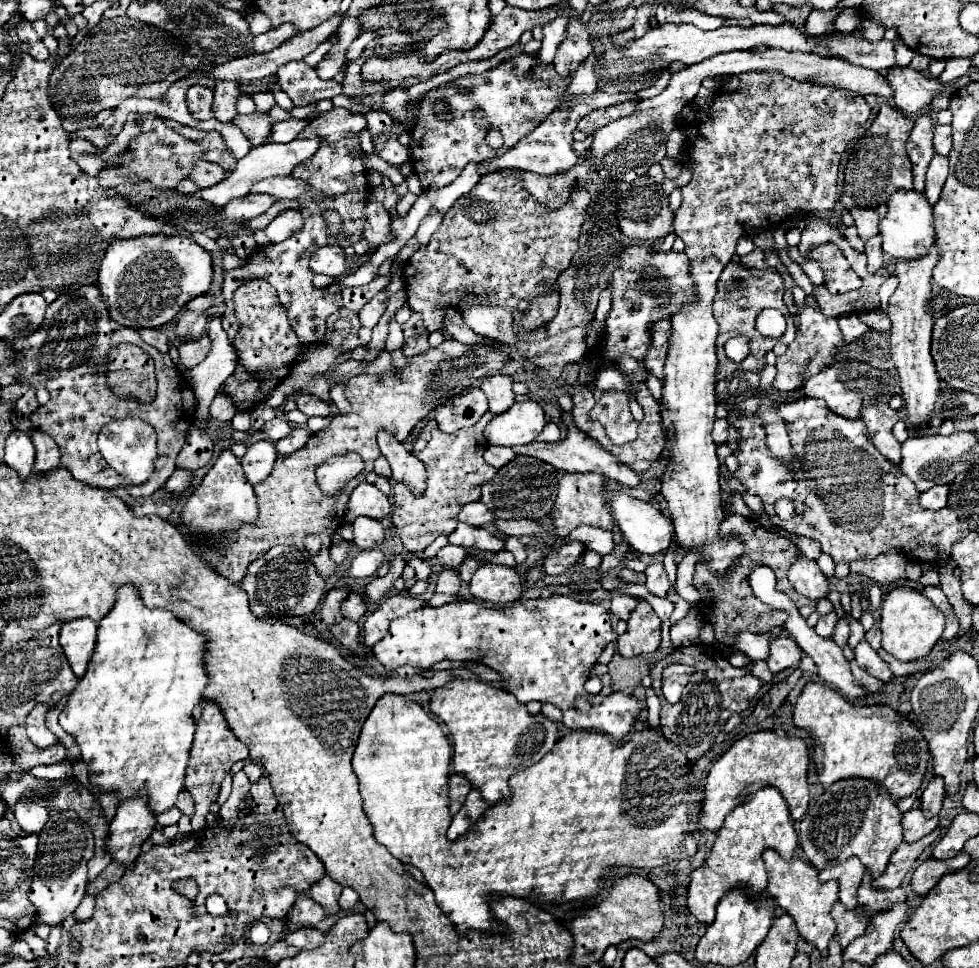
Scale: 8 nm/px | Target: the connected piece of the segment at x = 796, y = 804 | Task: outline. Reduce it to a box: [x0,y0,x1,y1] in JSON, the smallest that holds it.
[701,731,809,831]

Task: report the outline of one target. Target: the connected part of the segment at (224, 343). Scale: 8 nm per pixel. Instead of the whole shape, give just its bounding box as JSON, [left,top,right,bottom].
[189,315,237,429]

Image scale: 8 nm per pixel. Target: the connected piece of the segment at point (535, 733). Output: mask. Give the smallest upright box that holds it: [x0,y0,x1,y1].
[431,679,559,803]

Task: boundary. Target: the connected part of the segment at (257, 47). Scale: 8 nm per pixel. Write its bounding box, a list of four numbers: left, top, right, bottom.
[253,25,295,55]

